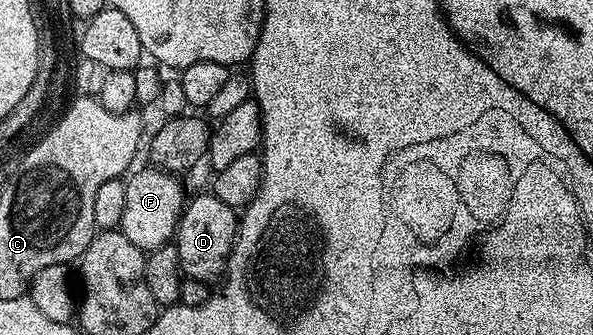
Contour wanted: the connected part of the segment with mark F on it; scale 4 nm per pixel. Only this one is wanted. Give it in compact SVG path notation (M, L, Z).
M163 169L151 170L127 176L124 184L126 209L122 213L122 221L119 225L119 230L123 231L124 236L134 241L134 245L138 245L145 253L157 251L158 248L169 246L173 242L186 202L184 187L177 176Z

